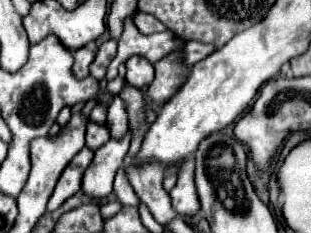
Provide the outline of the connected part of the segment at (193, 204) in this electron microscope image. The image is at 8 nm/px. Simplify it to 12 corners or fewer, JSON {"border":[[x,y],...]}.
{"border":[[185,160],[175,188],[173,210],[195,216],[201,208],[193,160]]}

